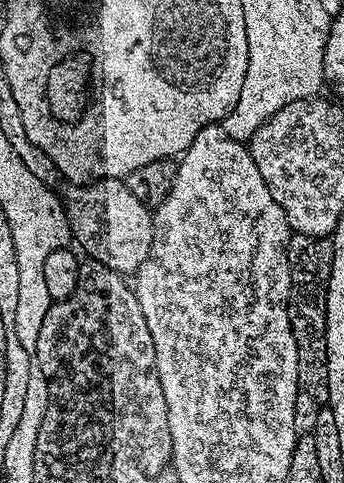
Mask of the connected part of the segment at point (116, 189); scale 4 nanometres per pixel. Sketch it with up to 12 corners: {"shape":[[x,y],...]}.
{"shape":[[122,178],[67,189],[73,243],[137,273],[152,246],[151,209]]}

